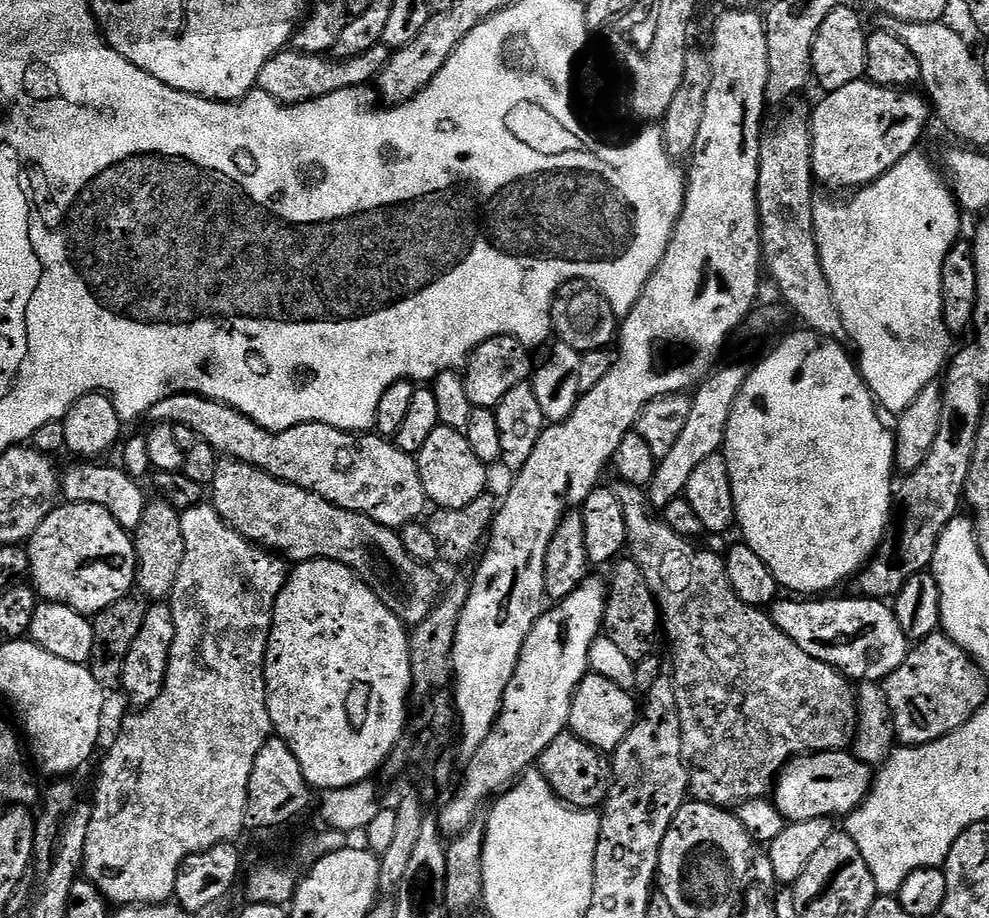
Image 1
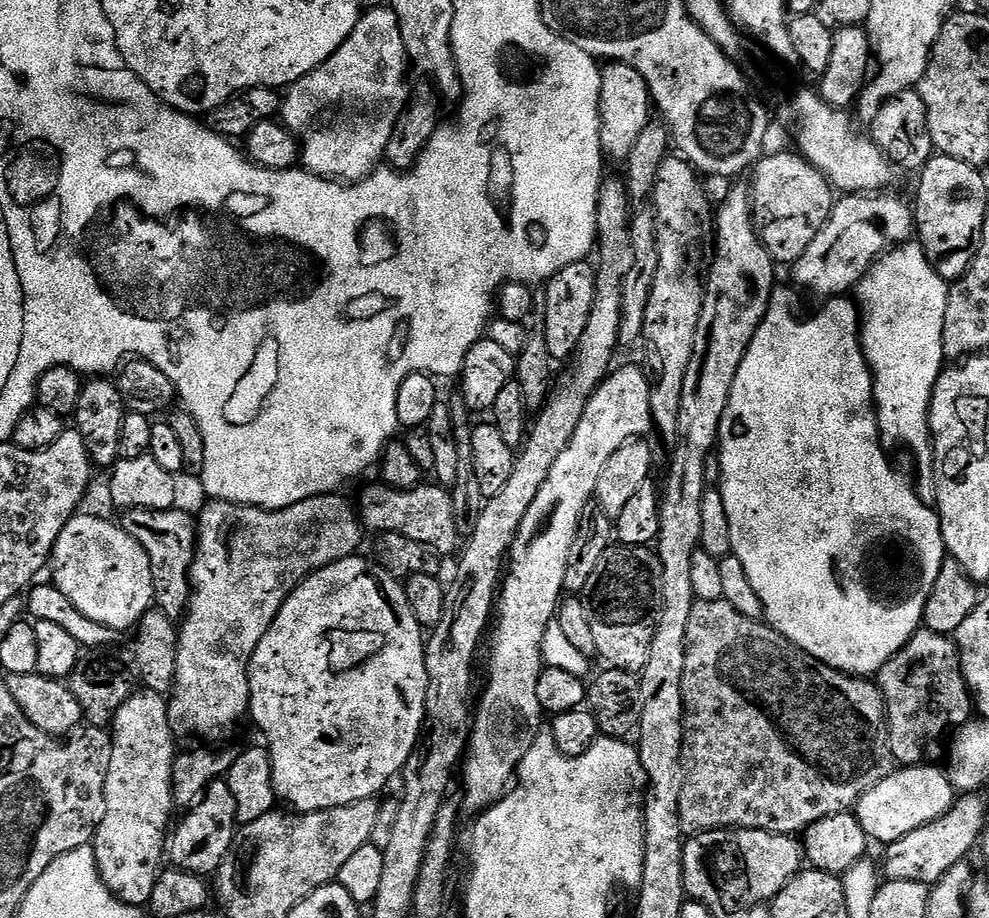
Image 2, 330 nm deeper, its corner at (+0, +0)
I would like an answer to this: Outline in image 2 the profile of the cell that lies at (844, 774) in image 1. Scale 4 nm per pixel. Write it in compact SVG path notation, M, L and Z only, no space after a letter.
M900 766L889 776L881 775L872 787L862 794L856 804L854 815L868 835L869 841L887 846L900 840L906 834L942 818L951 810L958 799L947 775L929 766Z

